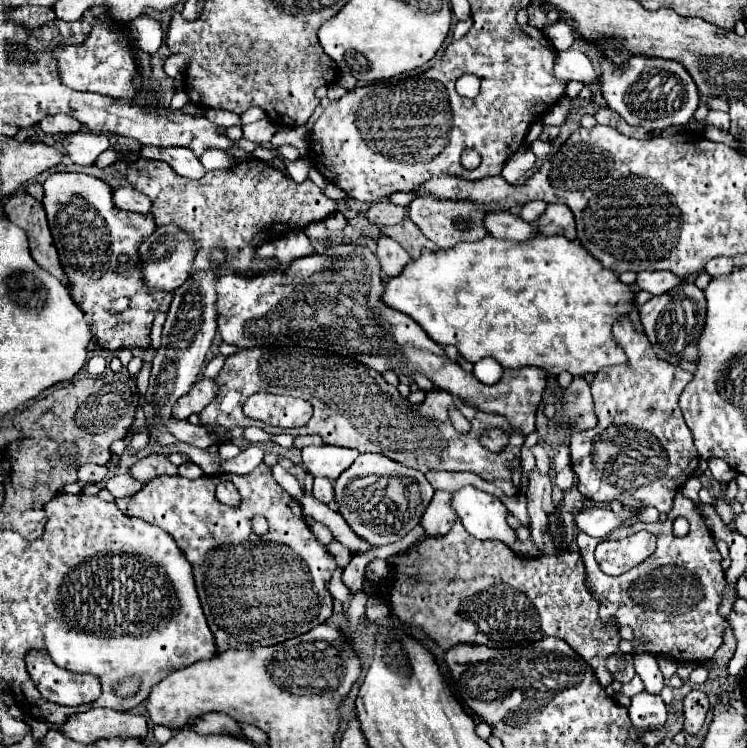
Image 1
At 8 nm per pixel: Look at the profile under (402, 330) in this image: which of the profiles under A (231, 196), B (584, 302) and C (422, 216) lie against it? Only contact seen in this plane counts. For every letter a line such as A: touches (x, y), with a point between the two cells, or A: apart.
A: touches (255, 274)
B: touches (409, 316)
C: apart

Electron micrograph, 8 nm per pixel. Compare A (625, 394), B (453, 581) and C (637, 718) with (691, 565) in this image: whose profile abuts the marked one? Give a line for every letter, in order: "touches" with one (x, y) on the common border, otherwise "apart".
A: touches (673, 503)
B: touches (585, 579)
C: apart

